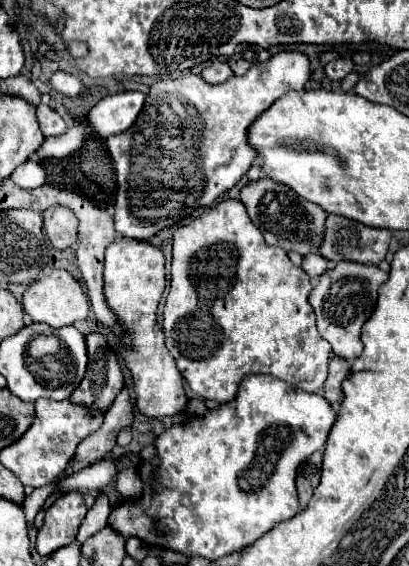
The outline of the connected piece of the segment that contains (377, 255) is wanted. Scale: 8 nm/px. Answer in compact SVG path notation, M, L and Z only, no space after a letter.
M326 215L326 233L324 233L324 241L322 247L318 247L318 253L332 261L356 261L356 263L364 263L364 265L378 265L388 251L388 243L390 243L392 231L388 229L374 229L368 225L362 225L358 221L352 221L348 217L342 215Z

